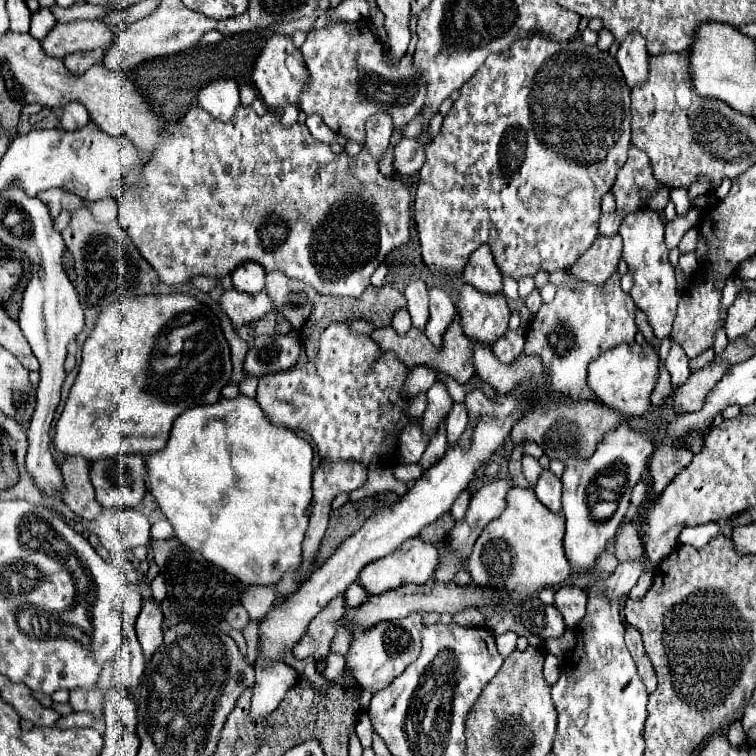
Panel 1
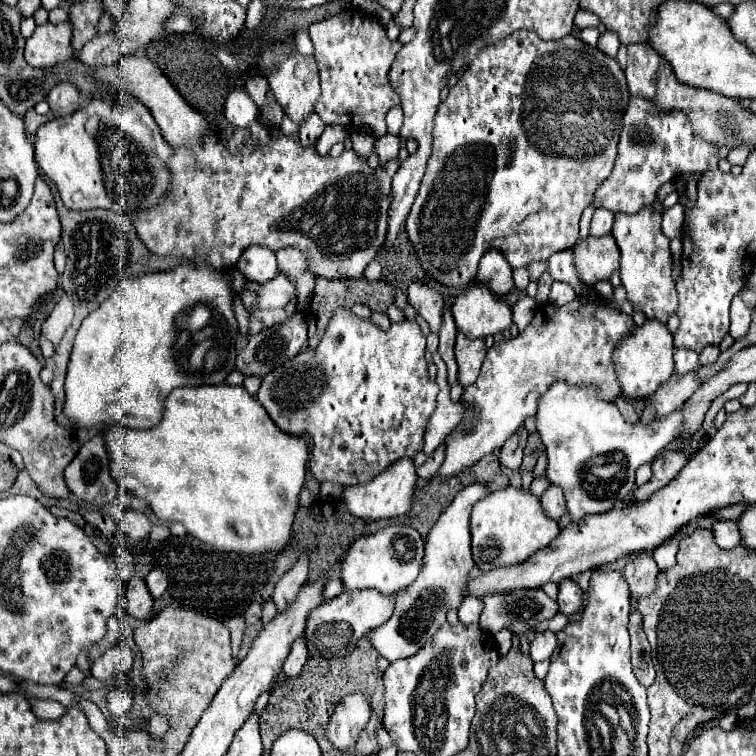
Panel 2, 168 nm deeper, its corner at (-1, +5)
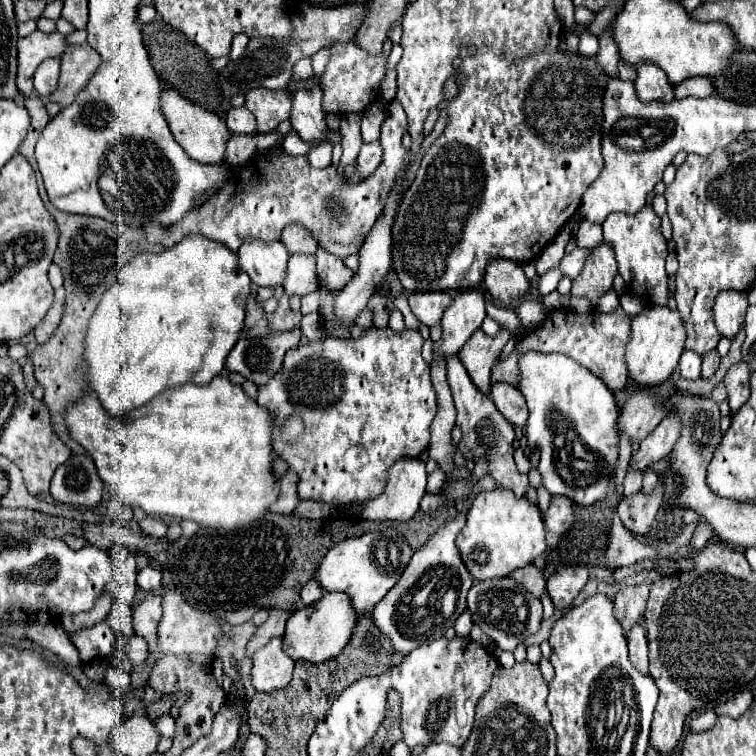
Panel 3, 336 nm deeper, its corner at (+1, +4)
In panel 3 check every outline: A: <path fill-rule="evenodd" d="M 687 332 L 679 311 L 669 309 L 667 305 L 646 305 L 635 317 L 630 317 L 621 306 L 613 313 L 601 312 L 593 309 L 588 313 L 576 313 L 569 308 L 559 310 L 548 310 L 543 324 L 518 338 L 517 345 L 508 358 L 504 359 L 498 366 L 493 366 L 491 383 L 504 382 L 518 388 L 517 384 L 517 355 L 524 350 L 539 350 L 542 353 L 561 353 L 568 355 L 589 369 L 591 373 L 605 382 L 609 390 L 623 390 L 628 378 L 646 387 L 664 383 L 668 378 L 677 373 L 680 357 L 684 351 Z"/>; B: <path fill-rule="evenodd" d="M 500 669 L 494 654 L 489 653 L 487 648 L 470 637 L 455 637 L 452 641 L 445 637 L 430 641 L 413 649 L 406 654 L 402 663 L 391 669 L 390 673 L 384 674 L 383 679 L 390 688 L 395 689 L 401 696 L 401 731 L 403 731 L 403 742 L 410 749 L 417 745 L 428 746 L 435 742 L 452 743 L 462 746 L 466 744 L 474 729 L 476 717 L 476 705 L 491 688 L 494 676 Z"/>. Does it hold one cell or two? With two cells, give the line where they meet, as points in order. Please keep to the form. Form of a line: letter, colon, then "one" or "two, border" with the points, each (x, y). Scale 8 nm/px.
A: two, border (632, 318), (629, 340), (624, 348), (624, 361), (628, 377)
B: one

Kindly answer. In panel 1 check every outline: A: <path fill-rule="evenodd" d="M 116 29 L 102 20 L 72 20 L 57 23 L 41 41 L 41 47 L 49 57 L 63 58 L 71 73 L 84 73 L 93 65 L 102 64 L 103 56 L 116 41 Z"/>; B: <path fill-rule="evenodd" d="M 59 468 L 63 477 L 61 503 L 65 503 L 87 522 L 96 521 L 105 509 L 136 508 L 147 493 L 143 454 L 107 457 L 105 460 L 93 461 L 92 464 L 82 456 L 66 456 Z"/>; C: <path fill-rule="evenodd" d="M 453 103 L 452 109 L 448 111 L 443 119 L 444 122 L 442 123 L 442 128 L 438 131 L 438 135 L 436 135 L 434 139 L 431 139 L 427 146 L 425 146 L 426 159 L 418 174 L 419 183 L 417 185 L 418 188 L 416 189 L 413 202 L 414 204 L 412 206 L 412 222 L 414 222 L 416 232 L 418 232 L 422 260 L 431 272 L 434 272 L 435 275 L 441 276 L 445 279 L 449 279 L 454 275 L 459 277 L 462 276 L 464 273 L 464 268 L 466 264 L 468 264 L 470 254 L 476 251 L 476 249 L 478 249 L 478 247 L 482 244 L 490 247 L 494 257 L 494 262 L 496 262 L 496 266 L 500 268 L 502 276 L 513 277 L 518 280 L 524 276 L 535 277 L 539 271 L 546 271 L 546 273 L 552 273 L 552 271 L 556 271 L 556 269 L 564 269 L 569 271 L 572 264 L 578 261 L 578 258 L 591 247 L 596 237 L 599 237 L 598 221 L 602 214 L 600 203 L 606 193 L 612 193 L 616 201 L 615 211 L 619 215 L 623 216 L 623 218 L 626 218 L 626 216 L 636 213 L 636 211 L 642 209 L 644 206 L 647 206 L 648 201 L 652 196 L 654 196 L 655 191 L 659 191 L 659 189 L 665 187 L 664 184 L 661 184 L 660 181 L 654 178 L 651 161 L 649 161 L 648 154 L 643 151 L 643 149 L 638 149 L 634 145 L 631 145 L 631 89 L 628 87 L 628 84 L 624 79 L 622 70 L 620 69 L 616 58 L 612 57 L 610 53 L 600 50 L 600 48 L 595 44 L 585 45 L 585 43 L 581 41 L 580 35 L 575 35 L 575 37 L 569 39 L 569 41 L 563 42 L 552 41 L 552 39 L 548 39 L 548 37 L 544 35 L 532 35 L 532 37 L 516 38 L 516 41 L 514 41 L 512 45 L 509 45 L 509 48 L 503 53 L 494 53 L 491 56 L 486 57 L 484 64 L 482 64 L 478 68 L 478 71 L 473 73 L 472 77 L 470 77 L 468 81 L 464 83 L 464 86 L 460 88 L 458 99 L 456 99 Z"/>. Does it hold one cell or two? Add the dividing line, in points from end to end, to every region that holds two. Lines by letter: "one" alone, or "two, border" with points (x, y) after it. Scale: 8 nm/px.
A: two, border (104, 52), (99, 47), (96, 47), (70, 52), (63, 58)
B: two, border (90, 464), (88, 470), (89, 481), (93, 488), (94, 497), (103, 509)
C: two, border (630, 143), (627, 148), (626, 159), (617, 171), (609, 191)

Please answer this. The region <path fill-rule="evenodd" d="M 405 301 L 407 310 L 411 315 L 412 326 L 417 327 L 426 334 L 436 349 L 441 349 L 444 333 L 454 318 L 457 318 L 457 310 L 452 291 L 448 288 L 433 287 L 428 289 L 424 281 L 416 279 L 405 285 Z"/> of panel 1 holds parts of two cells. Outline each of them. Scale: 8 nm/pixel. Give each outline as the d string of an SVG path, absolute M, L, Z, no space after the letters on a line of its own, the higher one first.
M416 279L405 285L405 301L411 315L412 326L425 330L429 320L429 289L424 281Z
M441 287L429 289L429 320L424 333L436 349L441 349L444 333L454 318L457 310L452 291Z

